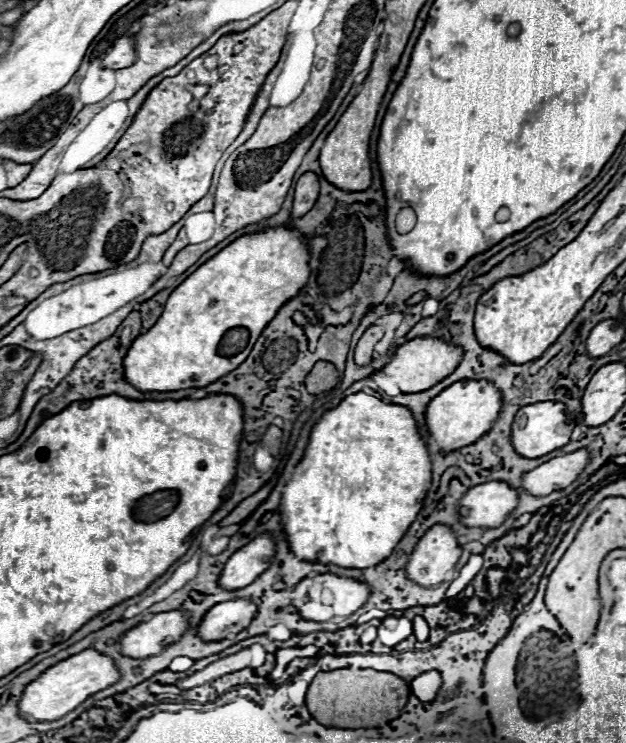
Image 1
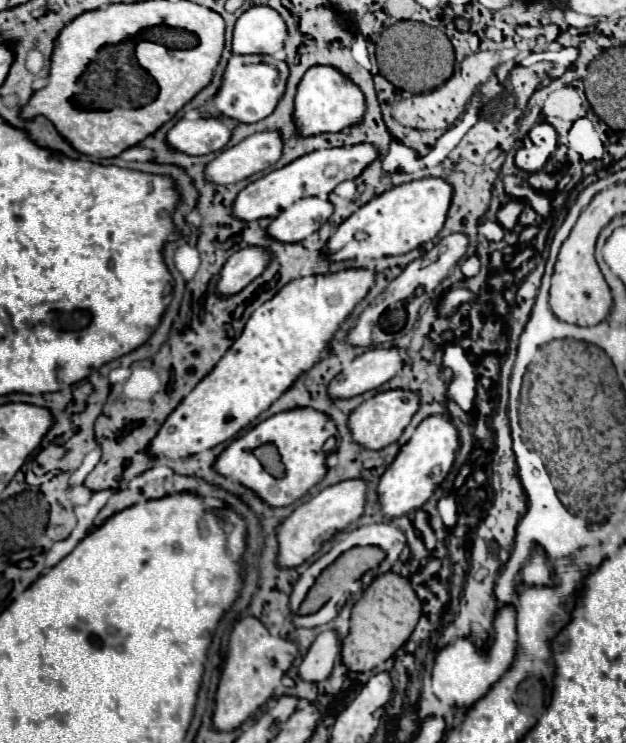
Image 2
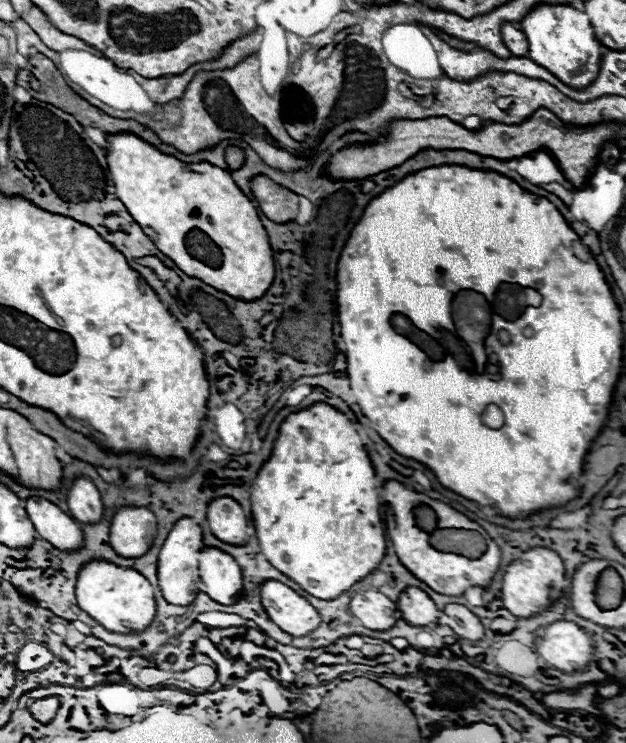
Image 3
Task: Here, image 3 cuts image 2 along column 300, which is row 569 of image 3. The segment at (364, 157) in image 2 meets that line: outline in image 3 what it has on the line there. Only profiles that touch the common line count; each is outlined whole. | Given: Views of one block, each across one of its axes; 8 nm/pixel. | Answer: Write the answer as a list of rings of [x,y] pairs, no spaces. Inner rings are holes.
[[[180,518],[180,522],[176,522],[174,528],[170,530],[158,554],[158,588],[168,604],[188,606],[194,602],[198,591],[204,592],[204,582],[198,570],[198,554],[202,548],[204,542],[202,542],[200,526],[192,522],[192,518]]]

